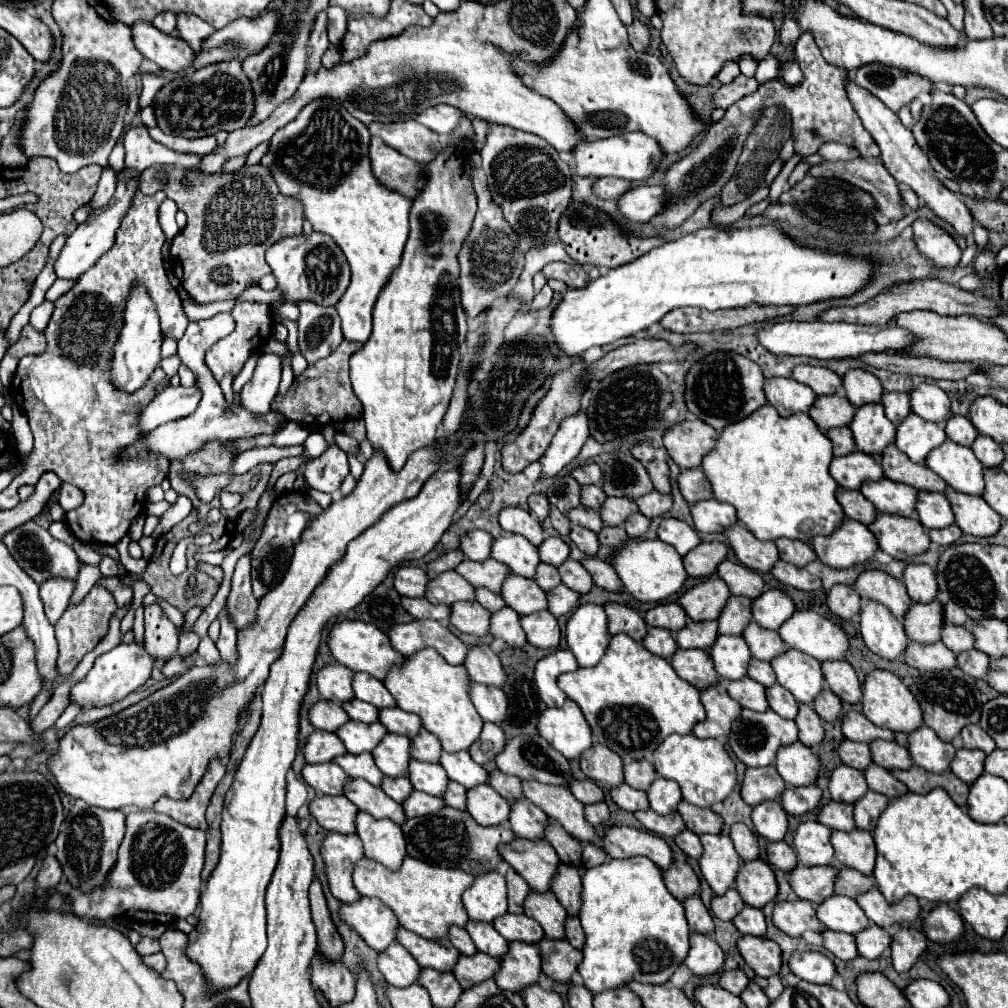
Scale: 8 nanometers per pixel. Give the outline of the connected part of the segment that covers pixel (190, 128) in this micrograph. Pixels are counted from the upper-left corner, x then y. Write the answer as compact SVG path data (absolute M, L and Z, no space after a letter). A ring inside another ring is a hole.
M225 60L203 66L187 76L179 76L167 82L153 100L157 126L165 134L183 138L203 138L217 134L219 130L233 132L243 128L255 112L253 86L241 68L241 60Z

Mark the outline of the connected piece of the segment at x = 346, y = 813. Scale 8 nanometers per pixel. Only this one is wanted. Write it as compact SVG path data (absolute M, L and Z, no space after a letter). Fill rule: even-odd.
M317 794L309 804L309 812L323 830L335 830L341 834L355 832L353 818L357 808L353 808L353 804L349 804L343 796Z

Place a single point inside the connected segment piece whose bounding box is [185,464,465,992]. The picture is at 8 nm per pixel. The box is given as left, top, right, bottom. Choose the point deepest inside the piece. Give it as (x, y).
(229, 938)

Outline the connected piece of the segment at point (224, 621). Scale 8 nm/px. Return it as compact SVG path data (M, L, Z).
M227 606L219 612L219 622L221 622L221 634L219 634L219 640L215 642L217 644L217 650L221 652L221 658L225 662L233 662L233 660L237 660L237 650L235 650L237 628L235 628L233 620L229 618Z

